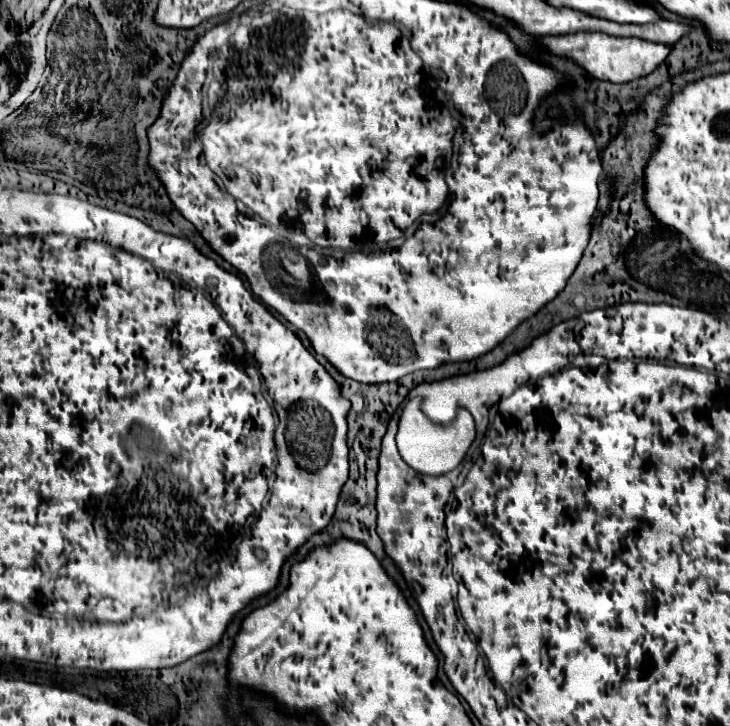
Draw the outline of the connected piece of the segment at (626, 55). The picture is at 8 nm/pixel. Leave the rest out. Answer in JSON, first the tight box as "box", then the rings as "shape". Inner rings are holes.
{"box":[542,33,672,83],"shape":[[[572,33],[572,35],[556,35],[556,37],[542,37],[542,43],[548,47],[550,53],[560,57],[570,57],[578,65],[582,65],[588,73],[602,81],[610,83],[628,83],[652,73],[672,51],[672,45],[652,43],[636,37],[614,37],[606,33]]]}

